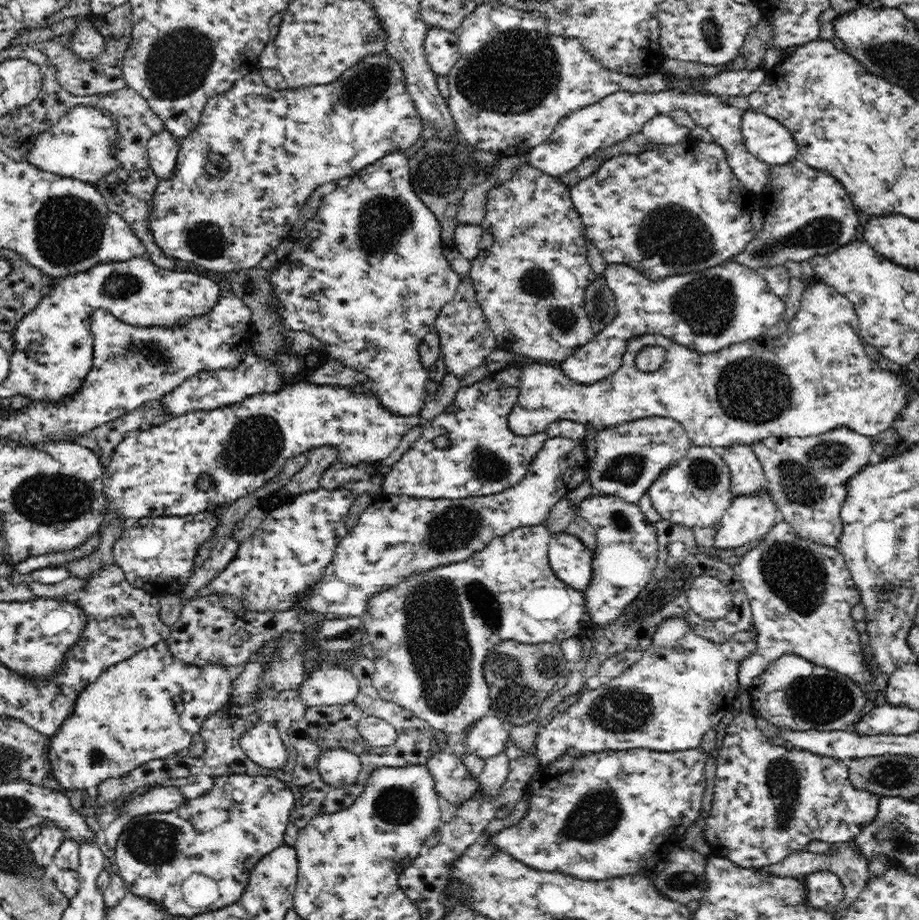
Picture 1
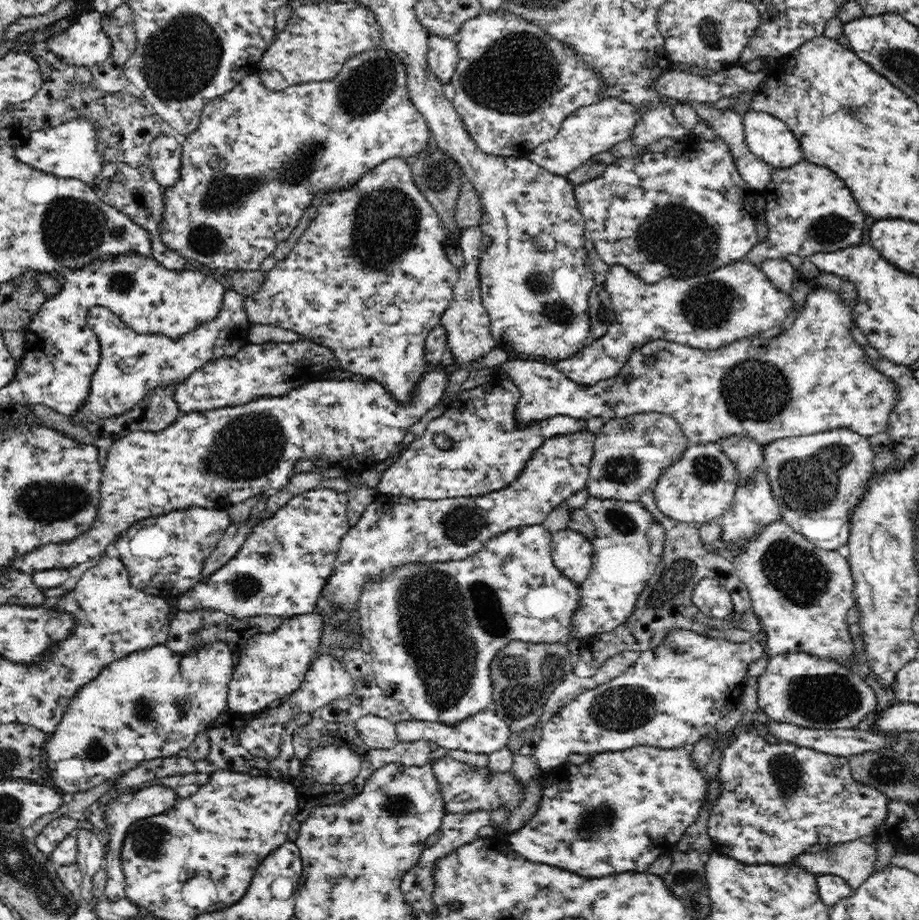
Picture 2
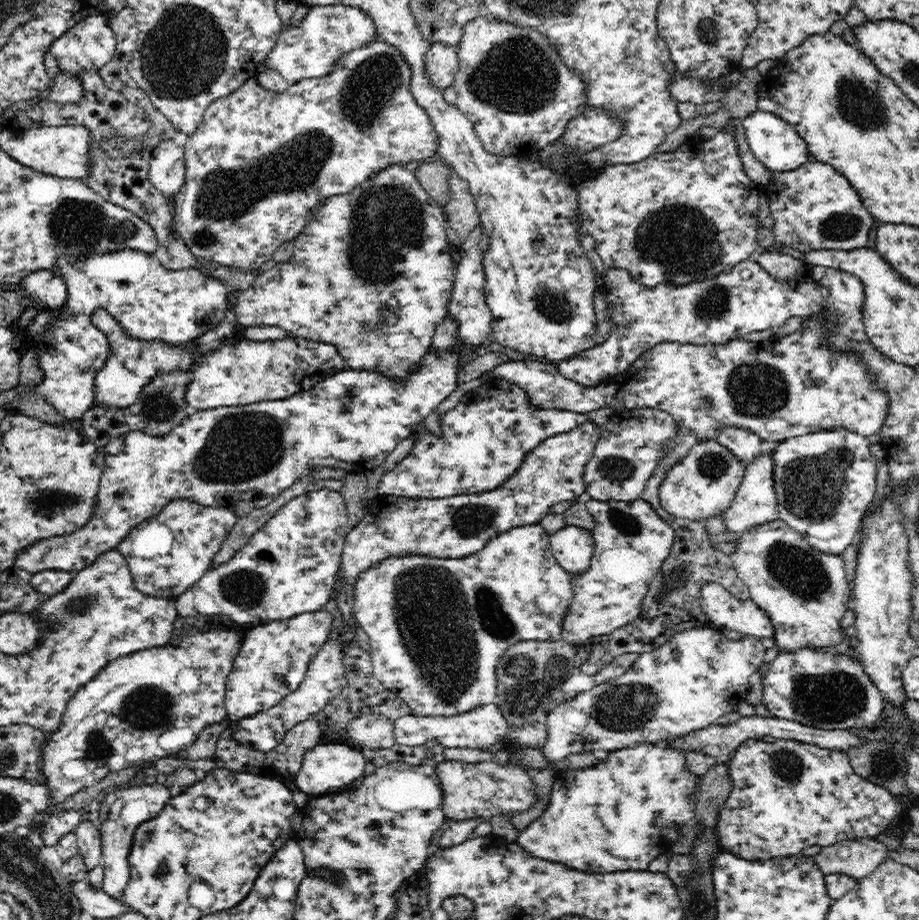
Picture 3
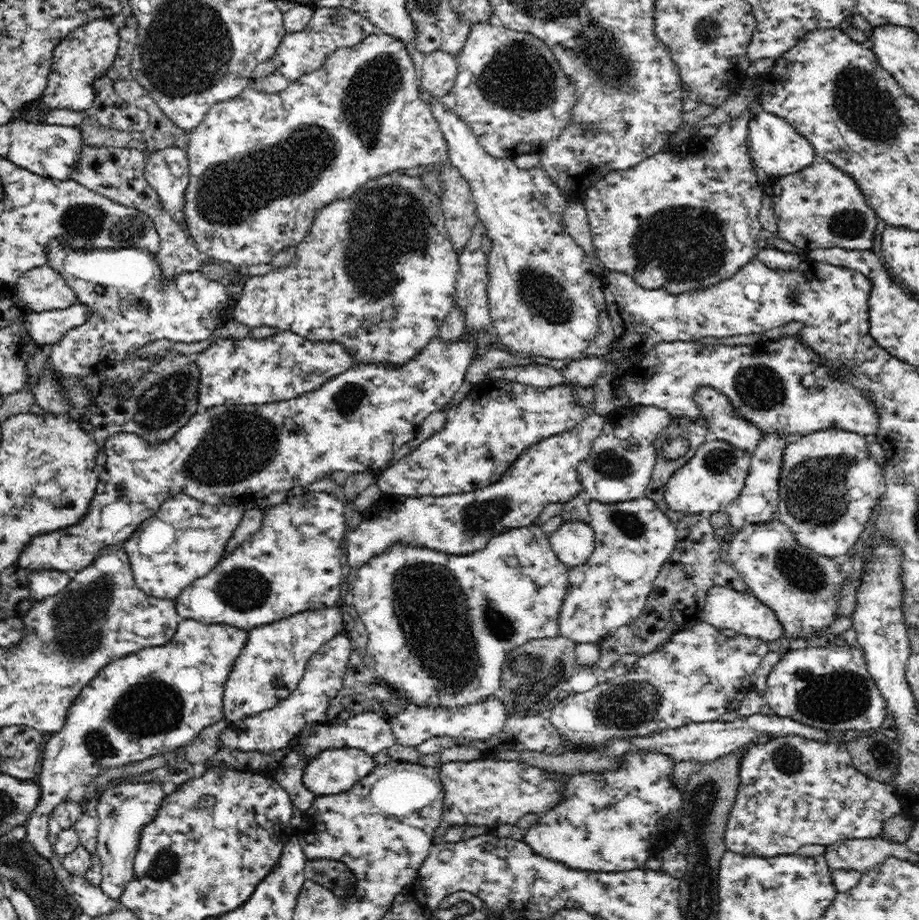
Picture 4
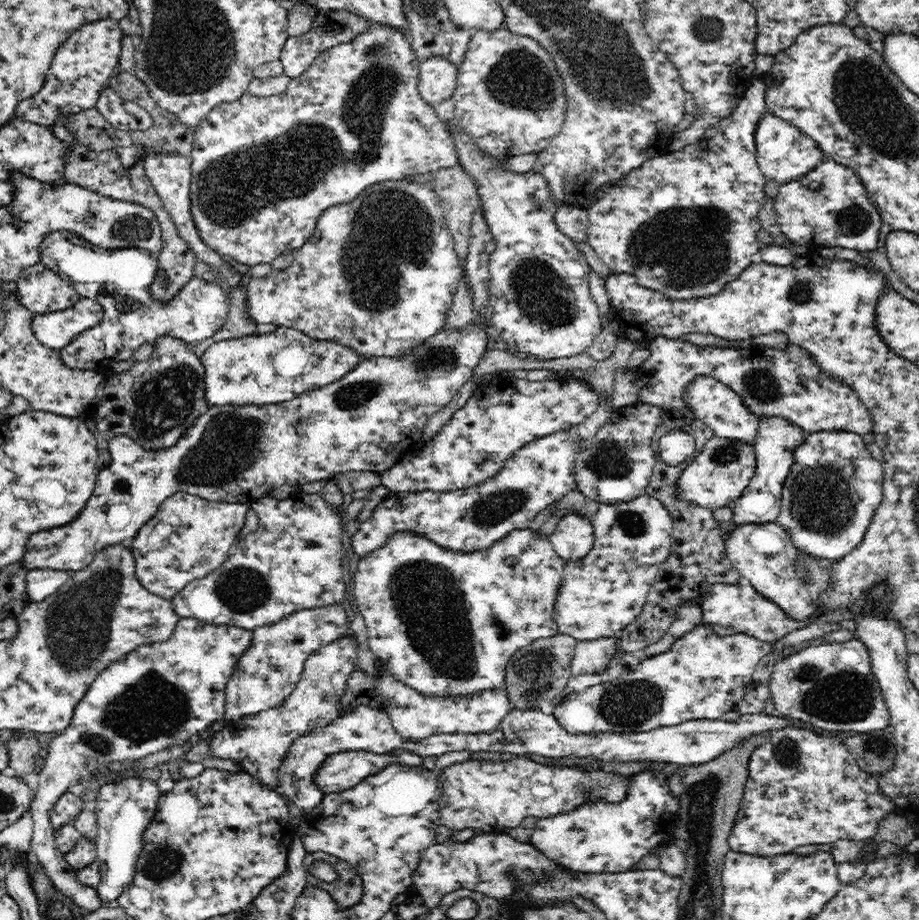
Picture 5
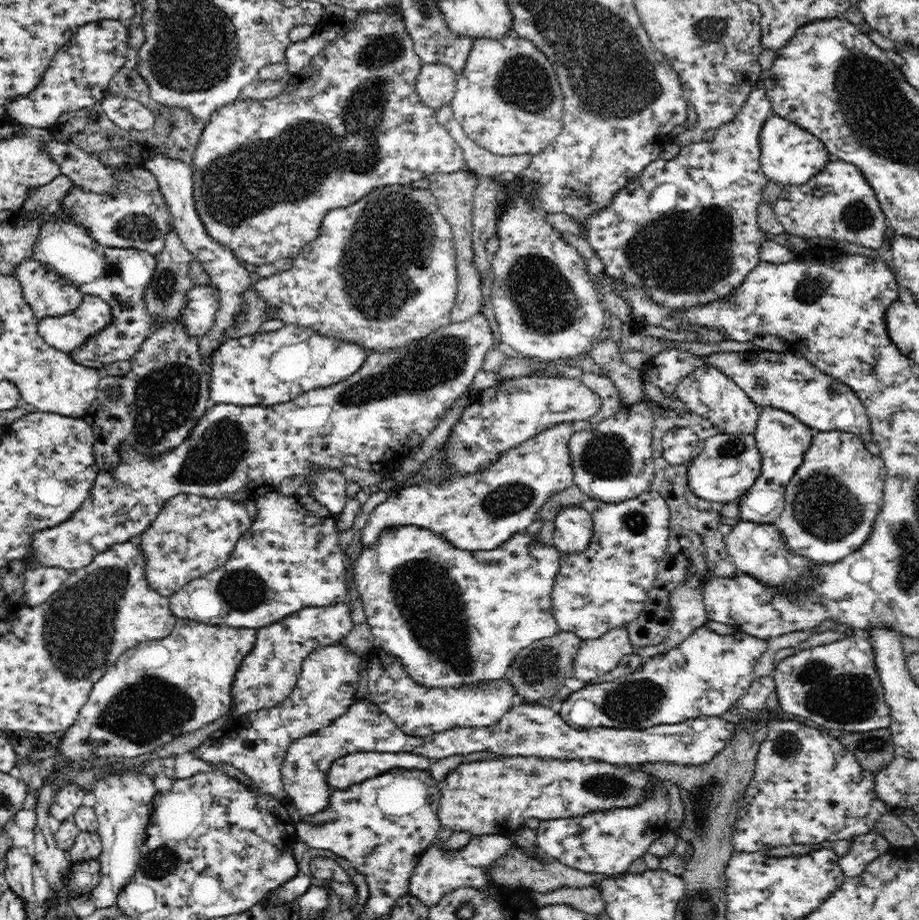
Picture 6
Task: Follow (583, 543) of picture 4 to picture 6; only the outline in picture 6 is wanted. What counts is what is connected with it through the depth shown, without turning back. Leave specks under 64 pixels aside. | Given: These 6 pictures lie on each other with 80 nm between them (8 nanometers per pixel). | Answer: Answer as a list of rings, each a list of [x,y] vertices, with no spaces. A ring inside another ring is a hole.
[[[564,506],[553,520],[553,540],[558,550],[578,551],[588,546],[592,538],[593,520],[582,506]]]

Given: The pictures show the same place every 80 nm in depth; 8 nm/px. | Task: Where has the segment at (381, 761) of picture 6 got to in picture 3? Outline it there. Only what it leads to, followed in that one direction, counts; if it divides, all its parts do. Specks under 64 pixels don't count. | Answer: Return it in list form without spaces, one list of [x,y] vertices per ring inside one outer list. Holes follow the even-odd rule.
[[[342,742],[318,744],[305,754],[302,766],[296,774],[296,784],[301,791],[311,796],[332,794],[344,791],[344,788],[348,788],[364,774],[364,770],[366,758],[360,748]]]

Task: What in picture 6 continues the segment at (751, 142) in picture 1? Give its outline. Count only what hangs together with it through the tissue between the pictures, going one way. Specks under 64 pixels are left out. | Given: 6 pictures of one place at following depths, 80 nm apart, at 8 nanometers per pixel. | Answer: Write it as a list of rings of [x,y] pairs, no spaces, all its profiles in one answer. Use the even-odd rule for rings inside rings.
[[[776,114],[768,118],[767,125],[762,130],[761,148],[761,169],[765,178],[768,183],[776,184],[781,188],[808,184],[818,174],[822,174],[827,164],[835,159],[824,142],[815,134]]]

